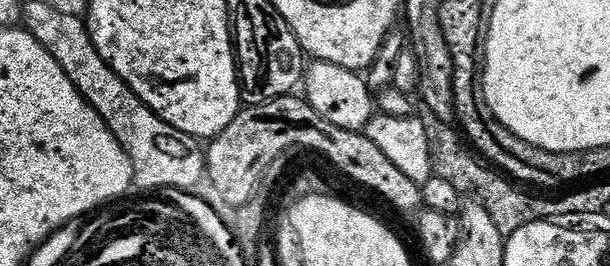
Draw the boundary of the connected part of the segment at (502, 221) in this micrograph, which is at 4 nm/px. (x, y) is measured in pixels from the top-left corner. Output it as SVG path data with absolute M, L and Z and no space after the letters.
M421 104L418 118L426 129L433 174L448 180L453 187L458 187L461 198L477 201L482 207L486 207L490 219L494 219L494 224L505 239L514 235L518 227L526 227L526 223L546 221L557 216L556 201L552 198L555 196L531 197L530 194L523 193L528 191L521 188L519 184L513 183L507 176L493 171L483 160L473 156L469 146L462 140L461 134L449 122L438 119L434 111L430 111L430 107Z

